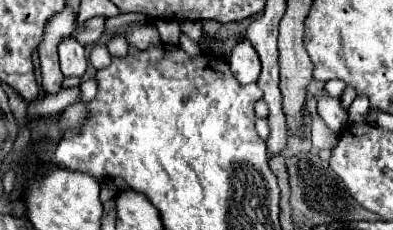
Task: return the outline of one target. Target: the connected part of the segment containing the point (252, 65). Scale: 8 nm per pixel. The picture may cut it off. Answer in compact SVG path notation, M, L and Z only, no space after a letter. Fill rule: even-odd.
M241 40L233 48L231 58L229 58L229 68L231 68L233 76L237 76L239 84L245 86L245 84L257 82L259 72L261 72L261 62L259 62L255 48L247 40Z

